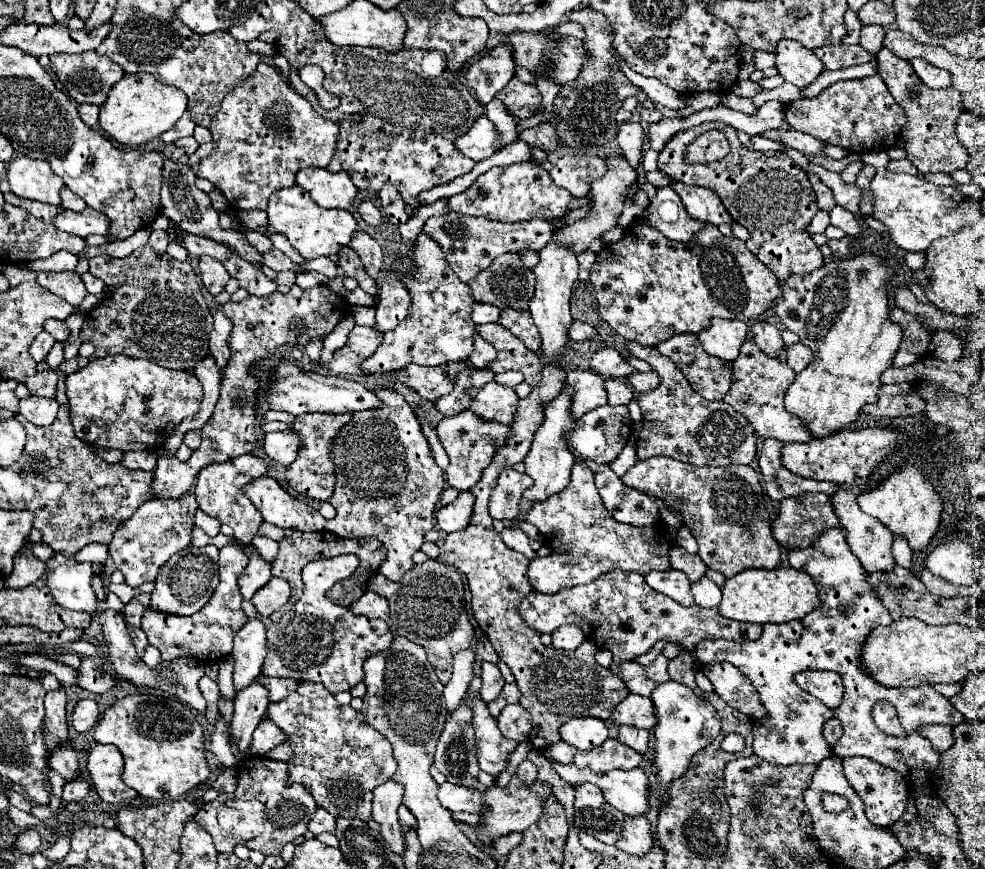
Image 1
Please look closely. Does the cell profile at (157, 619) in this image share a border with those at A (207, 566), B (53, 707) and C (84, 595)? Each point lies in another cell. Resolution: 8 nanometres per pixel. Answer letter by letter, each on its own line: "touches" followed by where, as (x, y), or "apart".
A: touches (202, 607)
B: apart
C: apart

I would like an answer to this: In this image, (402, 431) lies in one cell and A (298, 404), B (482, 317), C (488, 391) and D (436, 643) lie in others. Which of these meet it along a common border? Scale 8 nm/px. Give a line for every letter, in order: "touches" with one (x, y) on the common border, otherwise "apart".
A: touches (373, 408)
B: apart
C: apart
D: touches (392, 579)

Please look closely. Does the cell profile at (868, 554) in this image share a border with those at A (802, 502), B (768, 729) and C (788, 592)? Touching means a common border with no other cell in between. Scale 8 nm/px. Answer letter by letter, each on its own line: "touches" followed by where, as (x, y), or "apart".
A: touches (835, 512)
B: touches (851, 549)
C: apart

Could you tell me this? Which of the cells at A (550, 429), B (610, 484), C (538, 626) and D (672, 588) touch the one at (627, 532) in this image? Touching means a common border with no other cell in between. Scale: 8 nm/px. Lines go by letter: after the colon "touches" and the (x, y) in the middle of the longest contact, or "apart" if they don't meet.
A: touches (555, 492)
B: touches (607, 508)
C: touches (589, 582)
D: touches (657, 570)

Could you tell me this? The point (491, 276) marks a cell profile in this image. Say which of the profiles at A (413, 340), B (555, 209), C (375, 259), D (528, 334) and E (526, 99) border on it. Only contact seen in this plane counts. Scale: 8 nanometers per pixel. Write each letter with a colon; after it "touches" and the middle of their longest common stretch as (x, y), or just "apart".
A: touches (471, 292)
B: apart
C: apart
D: touches (515, 307)
E: apart

